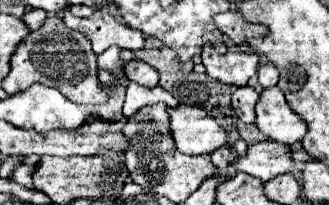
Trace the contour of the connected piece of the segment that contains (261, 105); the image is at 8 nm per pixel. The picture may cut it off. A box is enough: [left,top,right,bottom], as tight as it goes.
[255,87,307,145]

